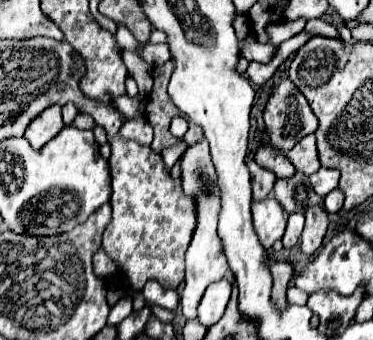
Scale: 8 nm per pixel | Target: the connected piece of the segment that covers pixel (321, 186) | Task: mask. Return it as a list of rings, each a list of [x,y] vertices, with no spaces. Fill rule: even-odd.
[[[319,168],[315,174],[311,174],[309,180],[311,180],[313,190],[323,198],[339,186],[339,170],[337,168]]]

